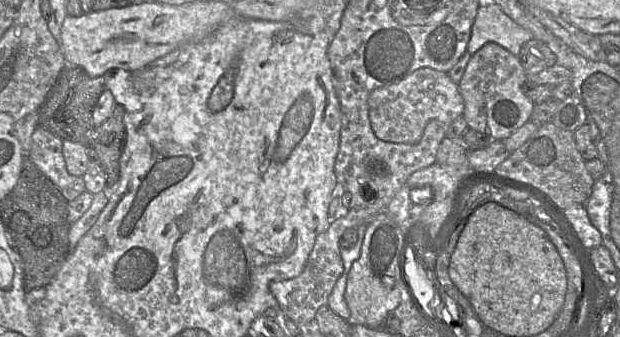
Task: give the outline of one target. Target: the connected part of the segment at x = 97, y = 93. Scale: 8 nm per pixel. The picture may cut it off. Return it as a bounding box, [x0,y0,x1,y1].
[37,65,114,142]

